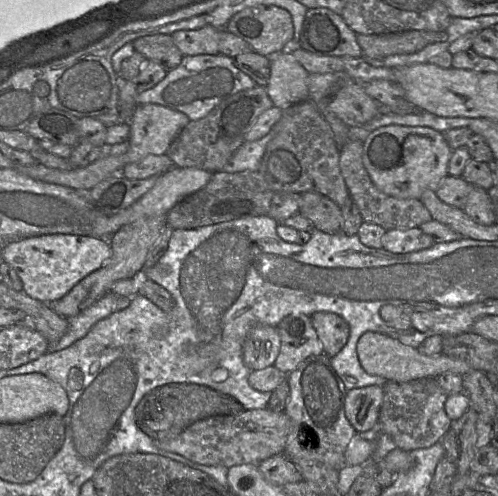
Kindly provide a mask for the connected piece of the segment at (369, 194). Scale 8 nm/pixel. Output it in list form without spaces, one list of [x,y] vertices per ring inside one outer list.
[[[349,140],[340,147],[339,164],[342,176],[345,180],[349,194],[353,202],[357,205],[364,221],[382,226],[385,230],[419,228],[421,224],[434,220],[425,205],[415,198],[401,199],[385,194],[379,190],[372,182],[363,163],[364,142],[360,140]]]

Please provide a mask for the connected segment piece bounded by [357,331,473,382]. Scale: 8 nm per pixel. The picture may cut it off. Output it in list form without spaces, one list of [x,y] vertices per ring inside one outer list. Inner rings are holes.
[[[365,332],[357,343],[357,355],[363,369],[372,375],[384,377],[388,381],[406,382],[410,380],[437,377],[444,372],[463,375],[473,370],[467,363],[444,354],[423,355],[416,348],[405,345],[397,339],[379,332]]]

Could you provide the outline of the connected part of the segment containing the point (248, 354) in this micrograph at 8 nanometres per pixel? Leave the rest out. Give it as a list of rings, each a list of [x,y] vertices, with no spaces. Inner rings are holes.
[[[257,325],[248,334],[243,345],[243,361],[251,370],[261,370],[274,364],[281,347],[275,326]]]

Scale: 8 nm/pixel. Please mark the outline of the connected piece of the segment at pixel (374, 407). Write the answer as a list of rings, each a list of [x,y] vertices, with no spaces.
[[[371,385],[348,390],[345,399],[345,414],[358,432],[378,426],[383,401],[383,386]]]

